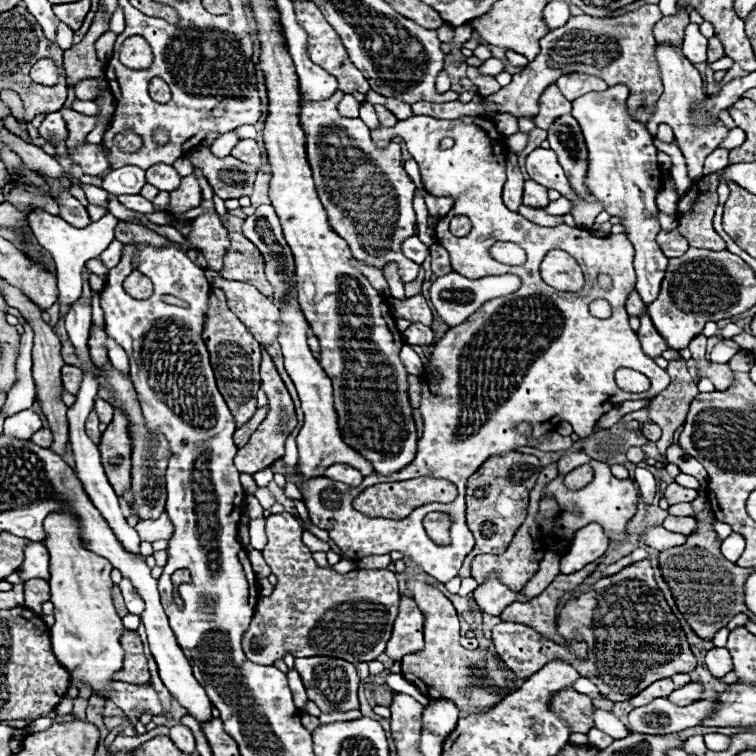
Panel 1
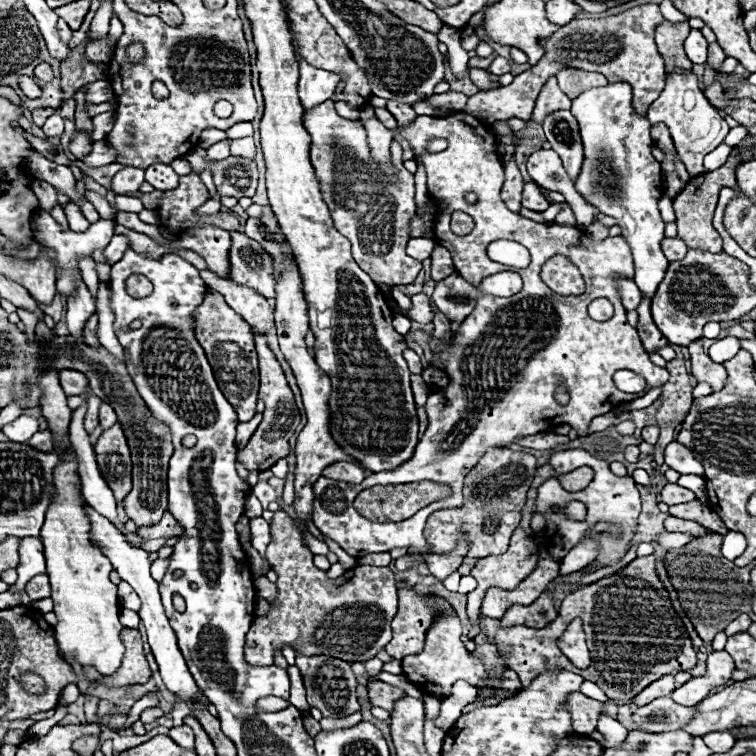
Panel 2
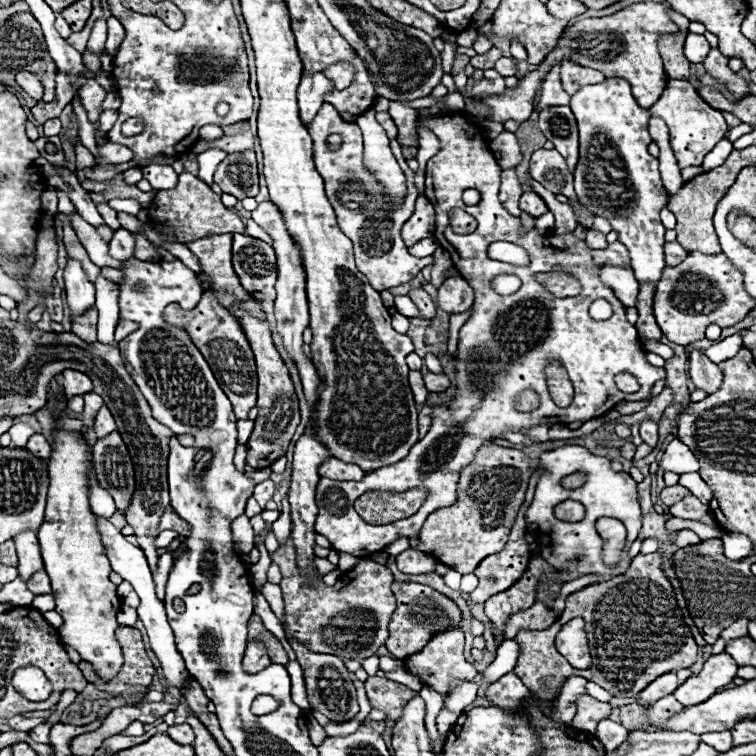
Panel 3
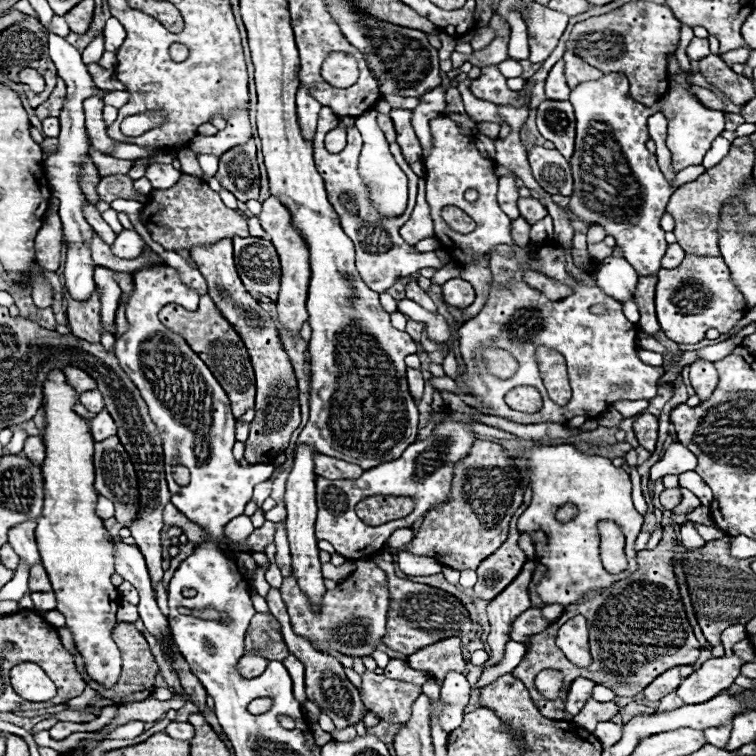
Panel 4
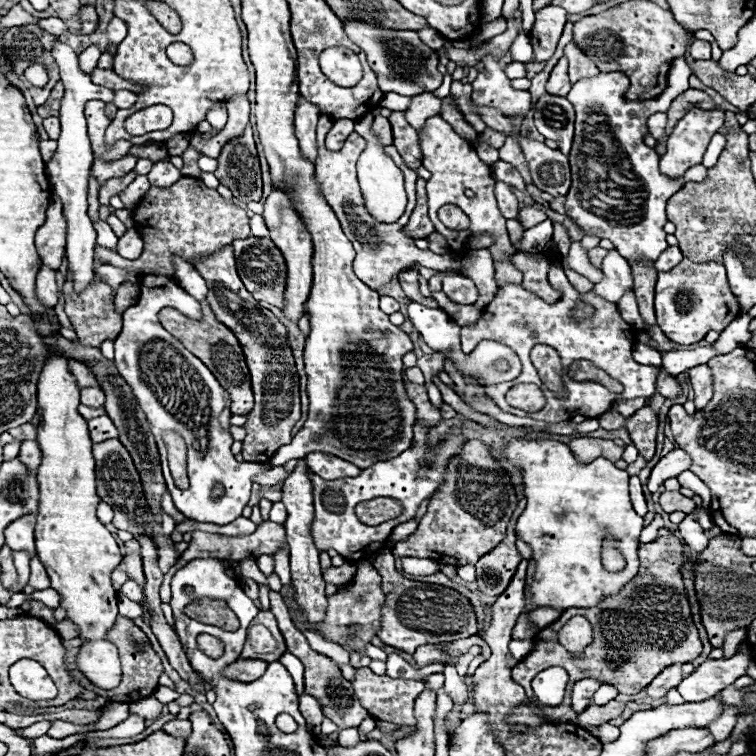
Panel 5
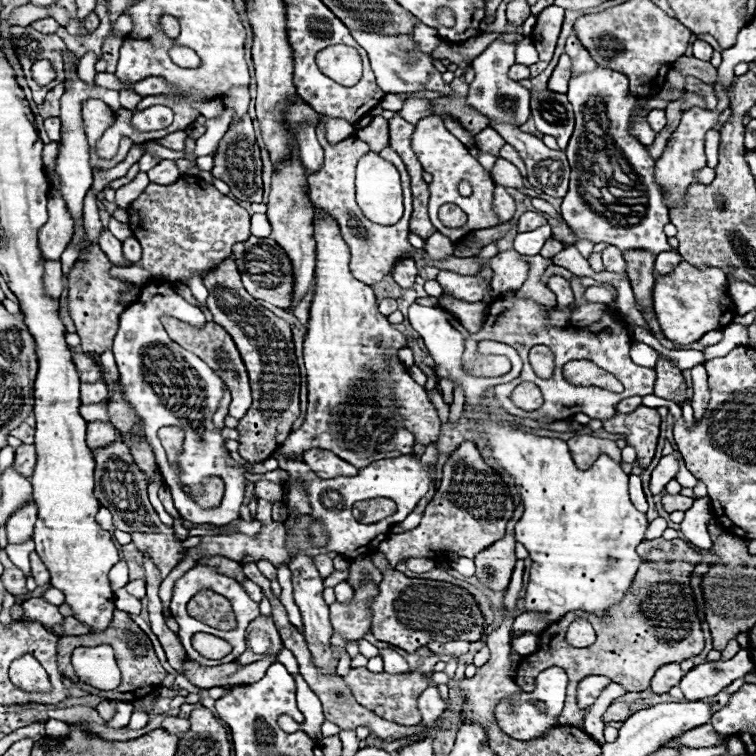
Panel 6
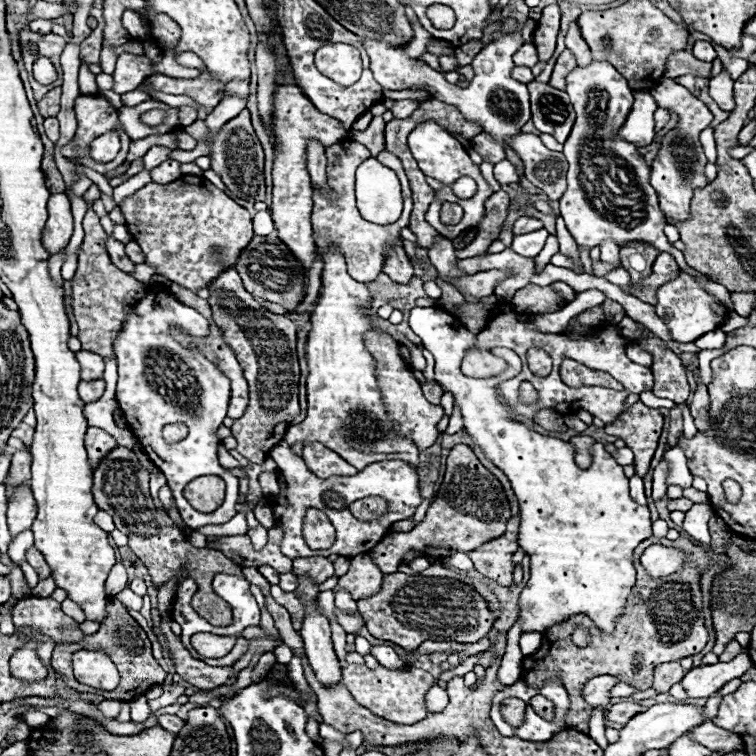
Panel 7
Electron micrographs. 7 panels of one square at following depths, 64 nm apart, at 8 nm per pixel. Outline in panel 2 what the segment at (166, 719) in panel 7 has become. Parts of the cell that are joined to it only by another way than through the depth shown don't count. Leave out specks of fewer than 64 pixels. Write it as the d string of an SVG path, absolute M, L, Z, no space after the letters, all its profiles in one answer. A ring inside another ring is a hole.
M182 724L182 726L174 726L170 728L170 734L168 734L180 748L186 748L186 750L192 750L194 748L194 734L192 734L192 728Z

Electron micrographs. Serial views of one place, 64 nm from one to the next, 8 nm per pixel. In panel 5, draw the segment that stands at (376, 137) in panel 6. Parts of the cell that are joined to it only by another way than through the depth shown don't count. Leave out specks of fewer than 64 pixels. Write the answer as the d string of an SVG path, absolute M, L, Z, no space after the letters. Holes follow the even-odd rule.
M376 116L374 118L374 132L376 132L376 136L380 138L380 142L384 144L384 146L390 146L392 144L392 126L390 126L390 122L388 122L388 118L384 118L384 116Z

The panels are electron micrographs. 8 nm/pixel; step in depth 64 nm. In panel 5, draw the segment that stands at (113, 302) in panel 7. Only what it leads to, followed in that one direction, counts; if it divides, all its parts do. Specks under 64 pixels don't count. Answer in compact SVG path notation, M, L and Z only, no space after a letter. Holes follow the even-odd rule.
M90 174L90 180L88 180L88 216L92 220L98 220L98 180L94 178L94 174ZM68 278L64 288L62 288L62 294L64 294L64 300L66 300L66 314L68 314L70 322L72 322L72 328L76 332L78 340L82 340L82 344L100 346L104 340L114 340L118 336L118 332L122 328L122 320L114 310L112 290L110 290L108 284L94 278L84 292L76 294L72 290L72 278Z

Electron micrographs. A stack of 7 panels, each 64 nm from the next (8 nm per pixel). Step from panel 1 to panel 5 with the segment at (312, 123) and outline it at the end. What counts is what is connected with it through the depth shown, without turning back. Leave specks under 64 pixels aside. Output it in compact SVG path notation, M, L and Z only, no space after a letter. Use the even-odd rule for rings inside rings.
M322 114L320 120L318 120L318 158L316 158L316 180L322 188L322 194L326 198L326 202L332 206L332 210L336 212L342 228L344 228L344 234L350 238L350 242L354 244L354 250L356 250L356 260L354 260L354 272L356 276L370 288L378 290L382 286L386 286L392 278L396 278L400 272L406 272L410 268L416 268L416 266L426 266L426 268L432 268L432 270L438 270L438 272L444 272L444 270L460 270L460 258L456 254L444 254L444 258L440 254L434 254L430 250L420 250L414 246L414 240L404 236L402 228L406 226L412 210L414 210L414 204L416 204L416 180L418 180L418 174L414 170L410 170L404 160L400 158L400 154L396 152L396 164L398 168L404 172L404 178L406 178L406 192L408 192L408 206L406 206L406 212L402 214L400 220L396 220L394 224L378 224L378 220L374 220L364 204L362 204L362 192L360 192L360 186L358 186L358 178L354 182L354 166L356 166L356 160L360 156L360 152L364 150L364 140L362 136L358 136L358 132L352 132L348 136L348 140L344 142L344 148L338 150L338 152L330 152L326 150L324 146L324 138L328 134L328 130L332 128L332 118L328 114Z

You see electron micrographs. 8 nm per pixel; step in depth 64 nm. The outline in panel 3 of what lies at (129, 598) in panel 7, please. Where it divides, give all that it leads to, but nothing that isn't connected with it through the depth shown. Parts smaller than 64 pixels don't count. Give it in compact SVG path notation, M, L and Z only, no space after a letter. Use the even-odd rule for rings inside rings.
M130 606L120 608L120 612L118 612L118 624L120 626L134 626L136 620L138 620L138 616L136 616L134 608L130 608Z

